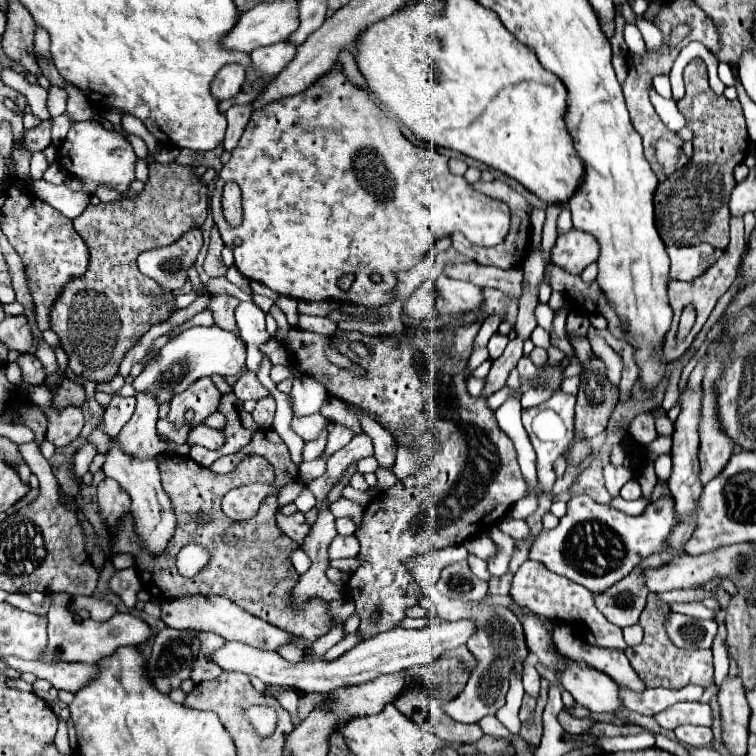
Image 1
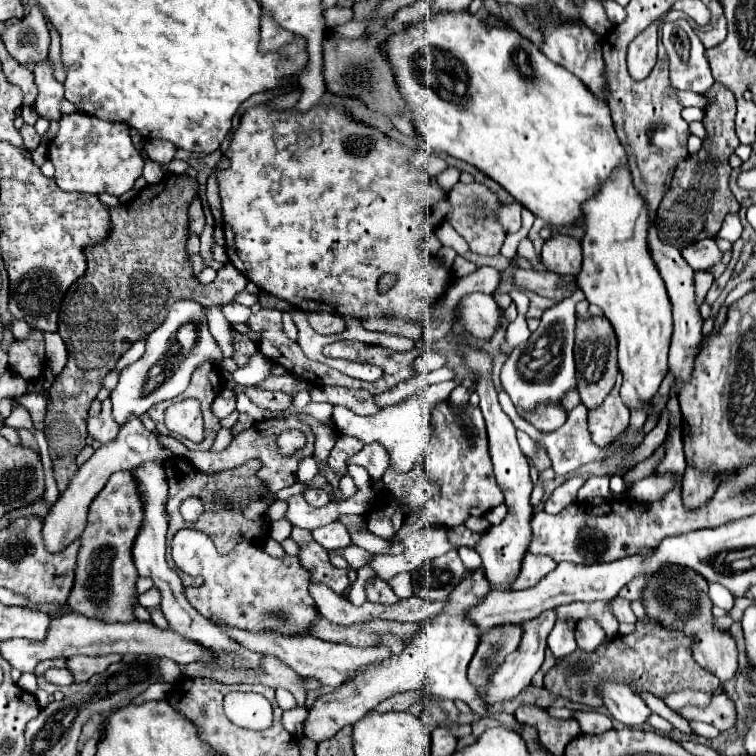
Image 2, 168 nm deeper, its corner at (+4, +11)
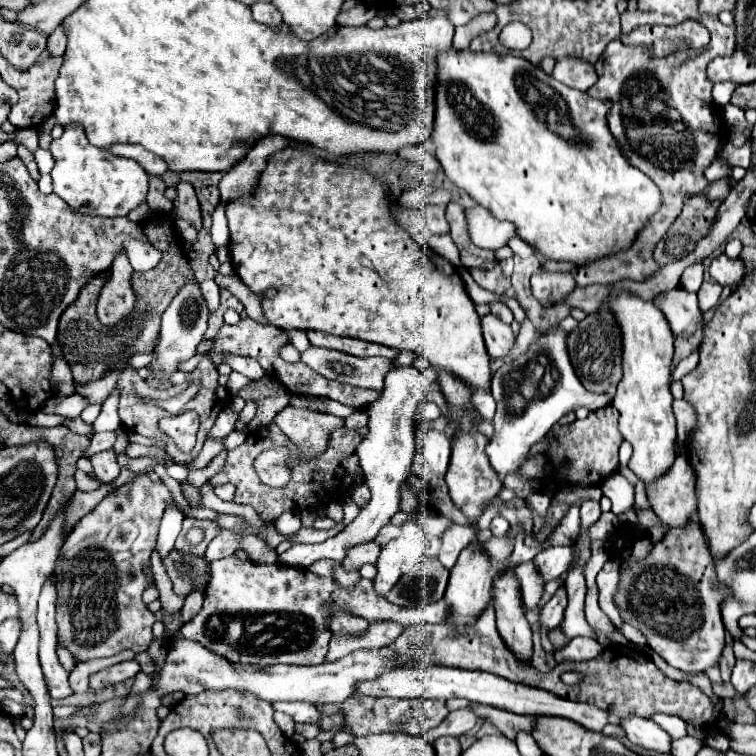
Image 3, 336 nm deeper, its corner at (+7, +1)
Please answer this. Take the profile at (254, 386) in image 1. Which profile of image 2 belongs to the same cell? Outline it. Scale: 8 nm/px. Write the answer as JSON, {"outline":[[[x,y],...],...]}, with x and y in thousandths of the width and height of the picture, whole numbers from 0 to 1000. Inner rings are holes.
{"outline":[[[319,511],[319,516],[332,526],[335,534],[353,542],[380,542],[380,537],[388,532],[388,526],[377,519],[358,519],[345,511]]]}

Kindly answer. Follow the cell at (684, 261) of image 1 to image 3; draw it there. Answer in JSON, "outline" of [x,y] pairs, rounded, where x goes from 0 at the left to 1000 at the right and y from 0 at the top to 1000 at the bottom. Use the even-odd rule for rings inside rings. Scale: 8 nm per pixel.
{"outline":[[[952,336],[942,344],[939,362],[952,378],[974,381],[987,362],[987,352],[984,352],[981,341],[963,341],[960,336]]]}

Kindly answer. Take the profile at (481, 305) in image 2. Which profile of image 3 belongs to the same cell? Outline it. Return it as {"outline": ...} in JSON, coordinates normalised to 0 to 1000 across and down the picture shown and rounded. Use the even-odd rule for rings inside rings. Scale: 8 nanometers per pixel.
{"outline":[[[643,415],[638,421],[638,439],[640,439],[640,452],[643,452],[643,463],[648,474],[675,471],[683,452],[675,429],[667,429],[651,415]]]}

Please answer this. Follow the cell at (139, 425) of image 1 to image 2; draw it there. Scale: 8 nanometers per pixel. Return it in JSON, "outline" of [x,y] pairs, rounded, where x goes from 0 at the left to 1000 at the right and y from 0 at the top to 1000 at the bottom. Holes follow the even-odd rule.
{"outline":[[[173,550],[173,556],[168,556],[168,561],[163,561],[163,566],[157,569],[155,579],[147,582],[147,587],[136,587],[110,616],[104,616],[104,624],[94,632],[91,646],[78,656],[78,661],[70,667],[70,672],[65,675],[65,680],[60,683],[60,693],[57,693],[57,714],[65,730],[81,730],[86,722],[91,722],[99,709],[107,709],[115,693],[115,680],[118,680],[118,669],[126,661],[126,656],[136,648],[136,643],[142,640],[144,630],[149,624],[157,622],[173,622],[181,619],[192,611],[216,611],[218,606],[226,606],[229,601],[224,595],[213,595],[208,587],[208,579],[202,571],[197,571],[184,550]]]}

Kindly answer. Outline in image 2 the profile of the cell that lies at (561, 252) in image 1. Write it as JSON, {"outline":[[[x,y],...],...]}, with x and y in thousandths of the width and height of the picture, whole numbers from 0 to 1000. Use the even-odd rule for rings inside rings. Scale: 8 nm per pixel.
{"outline":[[[734,310],[721,317],[716,341],[737,362],[763,362],[769,357],[771,331],[769,317],[758,315],[755,310]]]}

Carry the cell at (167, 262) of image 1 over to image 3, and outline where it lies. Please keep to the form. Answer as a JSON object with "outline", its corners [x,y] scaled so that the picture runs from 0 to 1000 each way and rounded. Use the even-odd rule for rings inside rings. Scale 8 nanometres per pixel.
{"outline":[[[238,241],[233,246],[235,251],[235,262],[230,267],[230,280],[235,288],[249,291],[251,296],[257,296],[259,302],[267,302],[267,288],[265,288],[265,270],[259,262],[257,249],[251,246],[251,241]]]}

